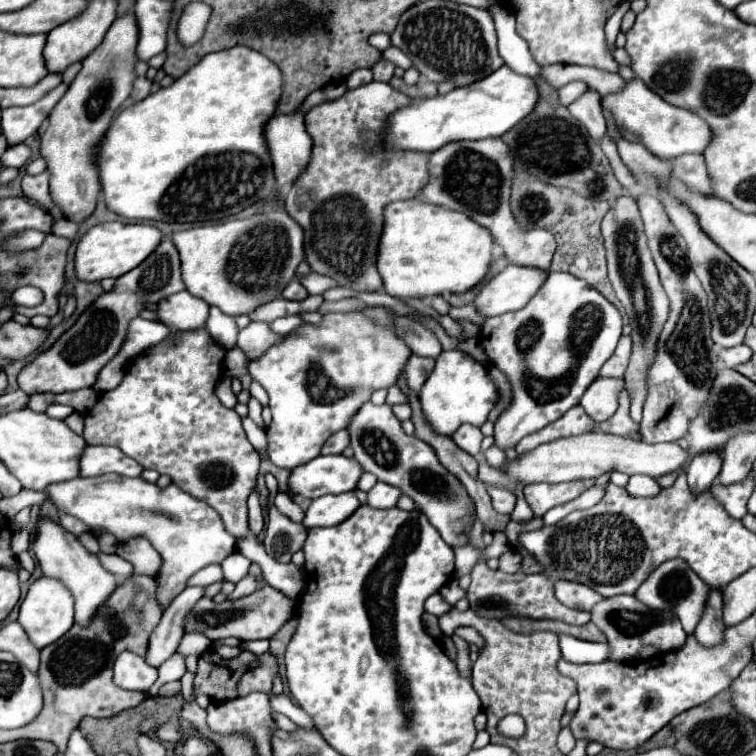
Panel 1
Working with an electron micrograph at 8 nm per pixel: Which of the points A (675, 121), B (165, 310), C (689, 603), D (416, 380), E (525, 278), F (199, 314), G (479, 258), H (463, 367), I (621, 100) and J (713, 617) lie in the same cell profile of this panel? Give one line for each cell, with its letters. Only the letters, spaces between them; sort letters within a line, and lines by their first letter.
A I
B F
C
D
E
G
H
J

